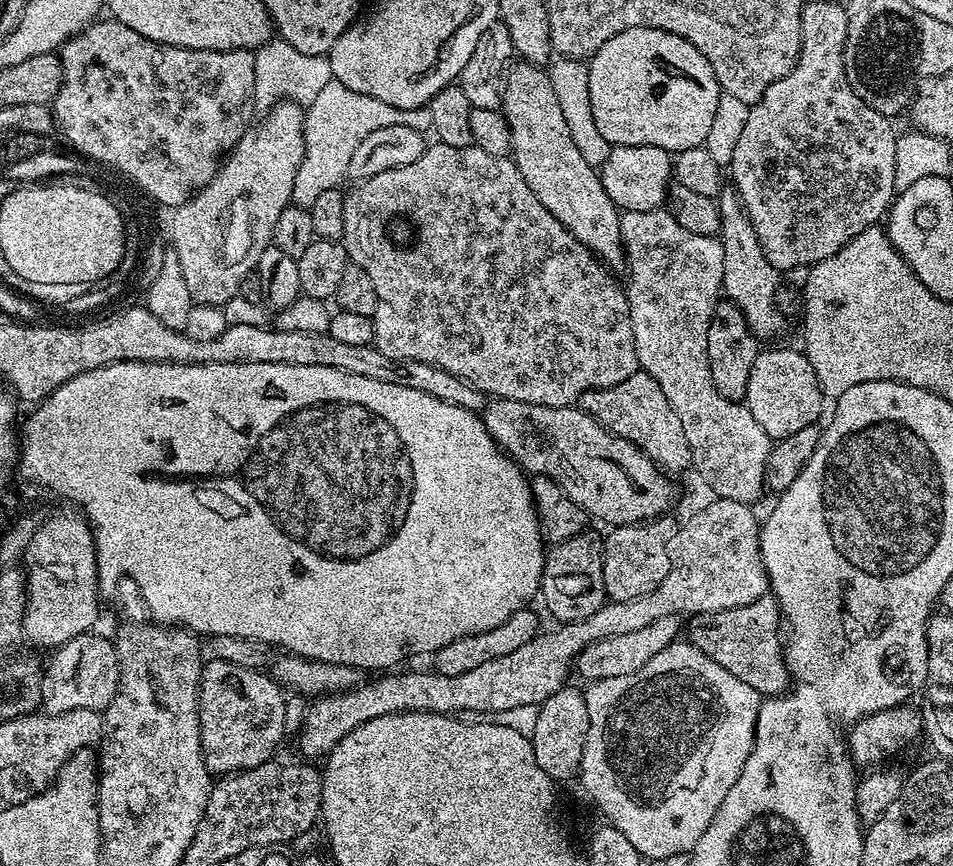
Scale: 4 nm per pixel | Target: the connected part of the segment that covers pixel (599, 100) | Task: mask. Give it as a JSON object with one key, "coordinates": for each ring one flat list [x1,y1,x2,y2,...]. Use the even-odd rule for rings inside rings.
{"coordinates":[[638,26,630,30,622,30,622,34,614,34,614,38,610,38,610,42,603,44,587,61,587,65,590,74,590,110,594,110,594,122,598,122,598,130,602,133,602,138,606,138,609,146,619,146,621,148,634,146,635,148,649,150,661,148,664,152,675,154,682,150,701,147,706,134,710,134,710,125,714,122,714,113,718,111,718,98,722,95,720,84,716,81,716,75,710,66,710,62,701,54,698,46,686,42,686,38,650,26]]}

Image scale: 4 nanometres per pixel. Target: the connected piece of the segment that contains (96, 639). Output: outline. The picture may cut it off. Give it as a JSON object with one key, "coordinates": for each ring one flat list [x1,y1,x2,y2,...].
{"coordinates":[[97,634,75,636,60,645,52,652,48,660,48,668,42,672,42,708,47,715,62,714,66,710,94,710,103,713,110,706,116,696,116,689,120,687,120,659,116,657,116,645,111,639]]}

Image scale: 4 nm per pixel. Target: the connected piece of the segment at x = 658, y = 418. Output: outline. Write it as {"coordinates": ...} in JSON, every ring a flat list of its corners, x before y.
{"coordinates":[[641,370,630,374,630,378,618,382,618,386,586,390,586,394,579,398,578,407,593,416,603,428,609,428,615,436,637,444,665,473,680,472,691,465,692,451,690,442,686,442,686,430,682,430,682,422,678,414,674,414,670,398,662,394,662,386,658,386,648,372]]}

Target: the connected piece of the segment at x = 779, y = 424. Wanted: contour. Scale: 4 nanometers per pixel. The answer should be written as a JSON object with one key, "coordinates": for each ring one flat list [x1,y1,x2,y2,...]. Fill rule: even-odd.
{"coordinates":[[765,347,758,358,754,358,754,366,750,369,750,382,744,400,758,426,762,426,774,442,788,440,798,434,798,430,806,430,806,426,816,424,824,412,826,397,820,387,820,379,807,355,796,348]]}

